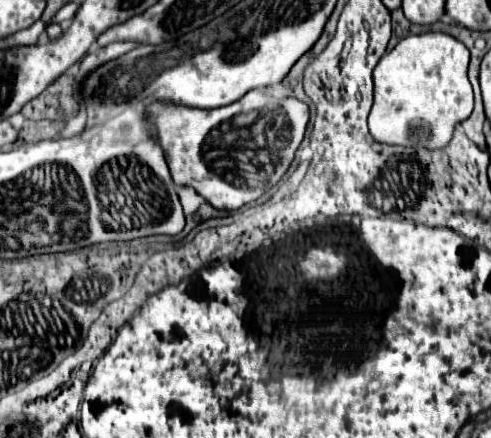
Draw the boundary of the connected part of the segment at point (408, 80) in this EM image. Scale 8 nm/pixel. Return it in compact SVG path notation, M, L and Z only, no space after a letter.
M420 33L408 35L398 41L398 45L388 51L374 69L374 105L368 117L370 133L380 143L390 145L410 145L410 147L444 147L454 131L454 125L464 121L472 113L472 85L468 81L468 61L470 51L464 43L446 33Z

